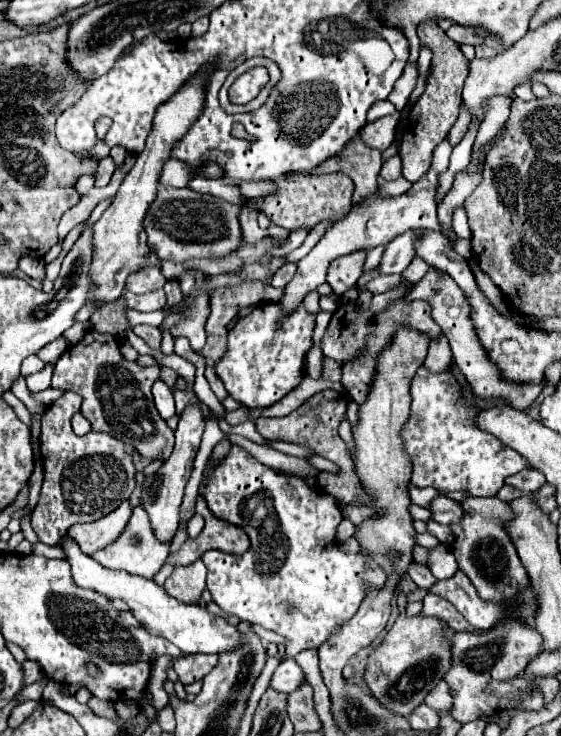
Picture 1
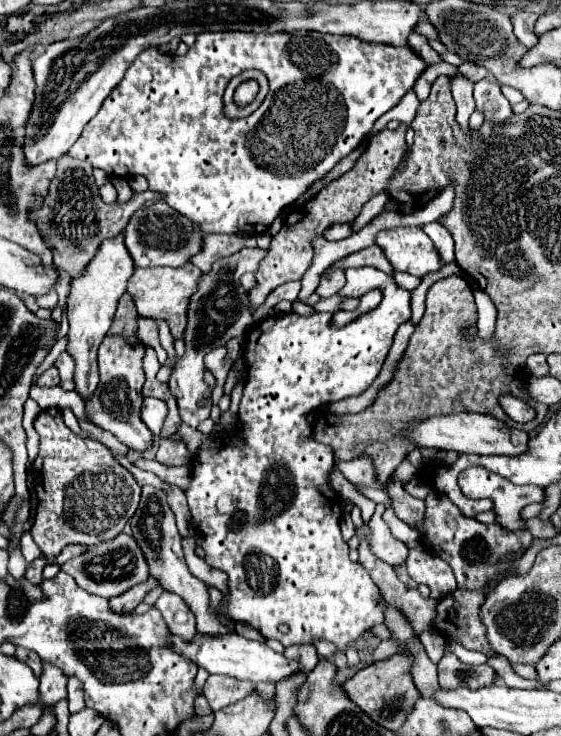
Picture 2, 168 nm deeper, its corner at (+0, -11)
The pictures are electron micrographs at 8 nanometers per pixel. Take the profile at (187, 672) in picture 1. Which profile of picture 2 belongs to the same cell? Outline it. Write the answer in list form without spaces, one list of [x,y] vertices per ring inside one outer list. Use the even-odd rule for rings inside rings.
[[[210,675],[204,685],[204,697],[208,699],[214,711],[218,711],[224,705],[232,705],[238,699],[248,697],[252,691],[254,691],[252,683],[230,679],[224,675]]]

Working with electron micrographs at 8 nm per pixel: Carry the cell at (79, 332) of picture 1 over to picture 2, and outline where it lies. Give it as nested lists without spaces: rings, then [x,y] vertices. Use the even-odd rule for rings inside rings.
[[[62,351],[60,357],[54,361],[54,367],[56,367],[58,373],[60,373],[60,387],[62,387],[64,391],[74,391],[74,383],[72,383],[74,365],[72,365],[72,357],[68,357],[66,351]]]

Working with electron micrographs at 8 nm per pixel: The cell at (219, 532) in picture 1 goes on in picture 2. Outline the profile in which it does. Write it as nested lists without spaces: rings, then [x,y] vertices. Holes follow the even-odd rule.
[[[148,579],[144,583],[138,583],[136,587],[128,589],[126,593],[122,593],[120,597],[112,597],[108,603],[110,603],[110,609],[116,611],[116,613],[132,613],[134,607],[144,599],[144,595],[152,589],[152,587],[158,587],[156,579]]]

